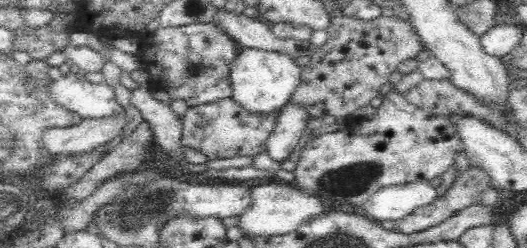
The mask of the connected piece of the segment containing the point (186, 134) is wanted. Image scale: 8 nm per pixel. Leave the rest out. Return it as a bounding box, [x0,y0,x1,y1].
[181,98,280,159]

